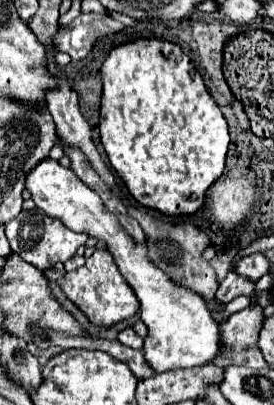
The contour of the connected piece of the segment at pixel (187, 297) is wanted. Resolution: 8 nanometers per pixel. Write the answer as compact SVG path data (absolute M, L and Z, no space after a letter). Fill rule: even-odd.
M44 159L30 171L26 187L32 193L36 207L40 207L48 217L60 219L76 233L86 233L88 237L106 243L106 249L118 265L122 277L140 301L140 319L148 327L142 347L144 361L156 373L180 367L202 367L216 357L220 349L218 323L214 323L206 301L192 289L174 285L172 279L148 259L146 243L136 243L122 229L122 225L118 225L118 219L106 211L102 199L90 187L82 185L82 181L78 181L70 169L64 169L58 161Z

